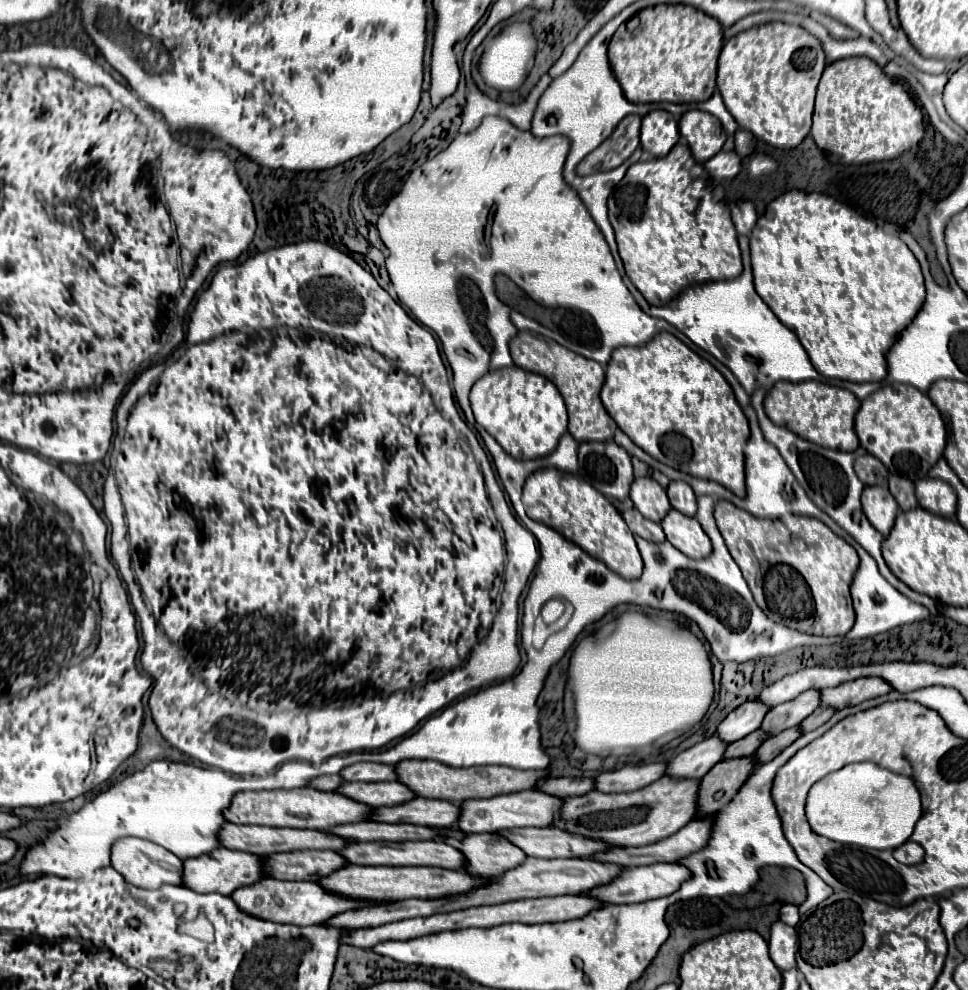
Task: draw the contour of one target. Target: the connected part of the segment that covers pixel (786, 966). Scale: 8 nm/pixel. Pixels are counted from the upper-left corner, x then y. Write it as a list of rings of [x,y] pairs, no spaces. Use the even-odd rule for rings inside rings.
[[[777,920],[771,926],[771,938],[769,938],[771,960],[781,972],[791,970],[795,968],[795,952],[797,952],[797,930]]]

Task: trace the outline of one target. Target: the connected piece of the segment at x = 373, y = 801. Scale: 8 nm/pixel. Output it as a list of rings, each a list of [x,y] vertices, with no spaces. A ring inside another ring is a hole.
[[[395,780],[395,782],[345,782],[343,786],[337,788],[341,794],[359,800],[363,804],[381,808],[405,804],[407,800],[413,800],[415,794],[409,792],[405,784]]]

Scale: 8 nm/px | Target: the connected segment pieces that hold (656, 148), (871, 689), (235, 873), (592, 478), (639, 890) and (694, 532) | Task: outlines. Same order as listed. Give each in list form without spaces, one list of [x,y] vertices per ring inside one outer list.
[[[653,110],[643,116],[641,146],[653,156],[665,156],[679,140],[679,128],[675,118],[665,110]]]
[[[857,678],[851,682],[843,682],[835,688],[825,688],[823,706],[833,706],[833,708],[841,710],[845,706],[855,706],[869,698],[883,696],[891,690],[893,690],[891,684],[883,682],[883,678]]]
[[[217,848],[207,856],[185,860],[183,884],[195,892],[219,892],[223,896],[231,896],[237,888],[249,886],[263,880],[263,858],[239,850]]]
[[[613,440],[579,444],[579,476],[611,500],[625,500],[633,482],[631,456]]]
[[[659,862],[659,864],[649,864],[649,866],[639,866],[639,868],[625,868],[621,872],[619,878],[615,878],[611,884],[607,886],[599,886],[593,888],[589,892],[589,896],[599,898],[603,902],[611,902],[611,904],[631,904],[631,902],[647,902],[653,898],[661,898],[661,896],[669,896],[673,892],[677,892],[681,888],[683,882],[687,882],[687,878],[691,878],[691,870],[685,868],[683,864],[675,862]]]
[[[669,510],[669,514],[661,522],[667,540],[689,558],[705,558],[711,554],[711,540],[703,532],[701,524],[693,516],[685,516],[677,510]]]

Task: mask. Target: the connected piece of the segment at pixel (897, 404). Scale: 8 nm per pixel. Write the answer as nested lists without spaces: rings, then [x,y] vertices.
[[[887,384],[861,402],[855,416],[855,432],[861,446],[879,458],[893,474],[909,476],[913,482],[927,478],[933,464],[945,450],[945,424],[927,394],[907,384]]]

